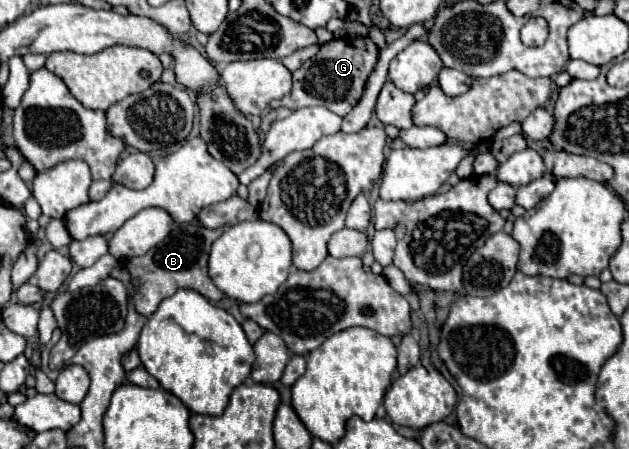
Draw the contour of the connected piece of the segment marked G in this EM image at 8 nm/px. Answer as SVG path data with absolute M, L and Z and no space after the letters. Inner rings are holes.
M369 36L365 38L335 38L333 42L327 42L321 46L319 54L311 60L303 62L299 70L293 72L293 90L291 94L283 96L281 100L273 100L271 108L287 106L287 108L303 108L303 106L327 106L337 116L345 116L351 112L351 108L359 102L363 94L363 86L367 82L367 76L375 68L379 48L373 44Z

